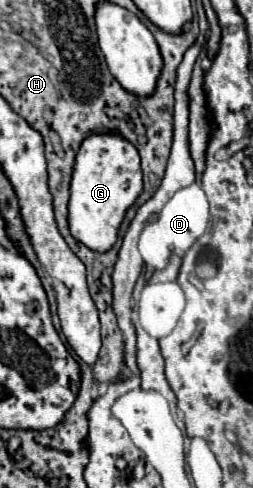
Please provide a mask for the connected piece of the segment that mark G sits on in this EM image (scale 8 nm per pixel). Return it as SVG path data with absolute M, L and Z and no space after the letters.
M92 134L82 142L82 148L78 150L76 156L76 166L72 174L72 184L70 184L70 204L68 204L68 222L70 222L70 232L72 236L88 246L94 252L108 252L116 240L118 240L118 228L124 220L126 210L136 202L136 198L142 192L142 170L140 170L140 156L136 148L126 142L118 134Z

